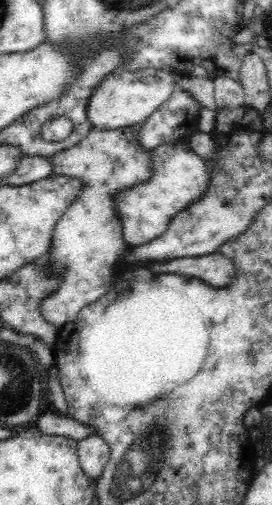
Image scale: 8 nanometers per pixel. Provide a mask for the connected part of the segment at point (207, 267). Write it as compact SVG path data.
M220 251L192 258L174 258L170 262L152 262L150 270L154 274L174 272L184 274L184 277L196 277L216 288L226 286L235 275L234 263Z

